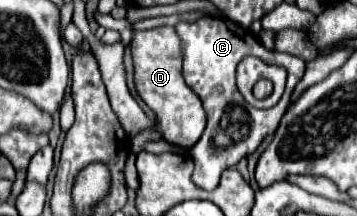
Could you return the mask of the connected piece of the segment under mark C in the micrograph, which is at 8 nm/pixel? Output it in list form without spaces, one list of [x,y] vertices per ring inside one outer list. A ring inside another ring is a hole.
[[[202,16],[194,22],[178,22],[176,32],[182,38],[184,80],[200,96],[208,116],[208,126],[204,134],[190,148],[190,156],[196,164],[192,178],[200,188],[214,190],[226,168],[236,166],[244,156],[250,156],[268,134],[276,132],[280,118],[284,116],[290,104],[290,96],[304,76],[304,60],[292,54],[266,50],[250,30],[244,30],[242,26],[224,16]],[[244,56],[259,57],[268,64],[284,66],[290,72],[290,76],[286,78],[286,92],[274,108],[256,110],[252,106],[246,106],[242,94],[236,88],[234,78],[236,66]]]

